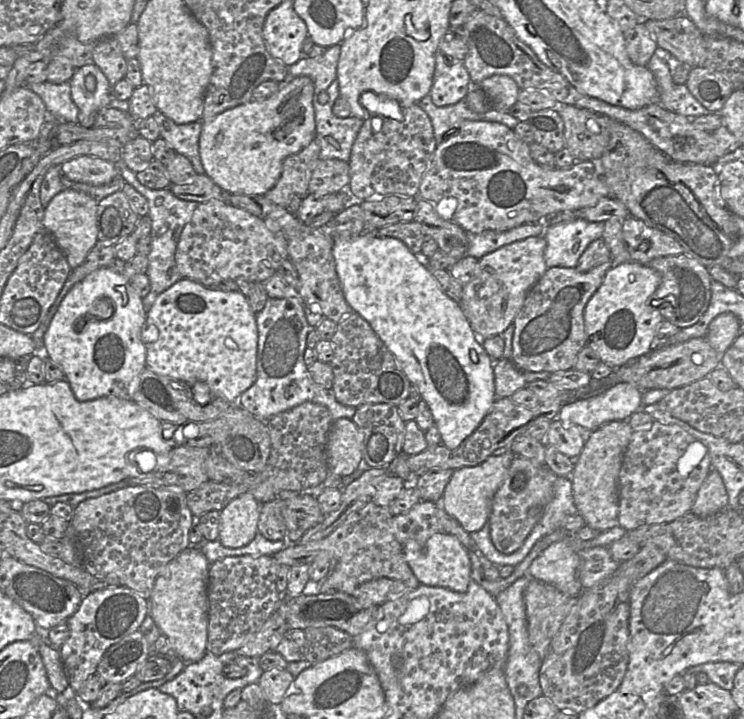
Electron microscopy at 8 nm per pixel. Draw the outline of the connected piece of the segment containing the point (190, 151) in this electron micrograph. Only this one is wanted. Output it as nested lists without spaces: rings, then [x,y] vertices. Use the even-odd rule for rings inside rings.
[[[158,109],[153,114],[153,117],[159,125],[160,138],[164,139],[177,153],[187,157],[198,175],[205,174],[199,153],[202,122],[195,121],[187,124],[177,124]]]

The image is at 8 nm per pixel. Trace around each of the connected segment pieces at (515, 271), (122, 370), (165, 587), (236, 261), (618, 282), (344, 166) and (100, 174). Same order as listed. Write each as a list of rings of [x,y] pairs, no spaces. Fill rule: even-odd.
[[[533,236],[505,245],[478,260],[474,278],[462,287],[463,293],[459,303],[477,336],[487,339],[500,335],[514,322],[528,292],[548,269],[544,259],[546,246],[544,236]]]
[[[107,267],[90,273],[66,294],[44,335],[43,346],[48,358],[64,372],[78,401],[108,396],[132,399],[139,377],[146,368],[146,348],[141,339],[146,312],[142,298],[130,281]],[[103,298],[107,298],[113,307],[109,319],[94,317],[96,302]],[[80,319],[87,321],[81,332],[77,332],[75,326]]]
[[[189,546],[177,555],[155,580],[149,602],[149,615],[165,635],[171,651],[185,663],[200,661],[207,653],[209,563],[199,548]]]
[[[218,200],[199,203],[191,219],[184,226],[175,252],[176,267],[182,278],[191,279],[211,287],[225,280],[244,278],[254,283],[264,283],[274,275],[280,263],[288,259],[285,237],[281,231],[272,232],[263,217]]]
[[[630,261],[608,270],[584,310],[587,346],[603,363],[617,369],[654,348],[656,329],[664,319],[651,305],[651,296],[660,283],[660,274],[646,264]]]
[[[319,159],[309,181],[309,194],[324,196],[347,190],[349,171],[348,162],[339,159]]]
[[[78,156],[60,165],[64,177],[73,182],[104,185],[118,174],[116,164],[93,156]]]

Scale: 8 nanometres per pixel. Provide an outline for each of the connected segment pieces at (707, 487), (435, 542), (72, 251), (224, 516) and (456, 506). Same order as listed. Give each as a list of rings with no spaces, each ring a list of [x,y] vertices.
[[[711,469],[699,488],[690,512],[699,517],[715,514],[728,506],[728,495],[721,475]]]
[[[439,532],[432,535],[425,544],[409,540],[403,544],[404,557],[414,575],[422,585],[442,587],[464,593],[468,589],[471,578],[471,561],[468,550],[452,534]]]
[[[64,188],[44,209],[43,227],[65,255],[70,268],[77,268],[98,241],[96,209],[98,202],[84,192]]]
[[[249,494],[234,498],[220,511],[218,541],[227,548],[249,544],[257,534],[261,504]]]
[[[509,451],[501,456],[489,456],[477,466],[454,470],[442,496],[442,507],[469,534],[479,531],[487,523],[493,497],[505,480],[515,456]]]

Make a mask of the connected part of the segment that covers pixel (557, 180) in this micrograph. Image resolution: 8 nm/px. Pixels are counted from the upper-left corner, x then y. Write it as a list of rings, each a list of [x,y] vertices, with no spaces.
[[[465,120],[448,138],[436,146],[430,165],[421,181],[418,197],[435,206],[444,220],[457,224],[467,233],[486,230],[498,232],[535,224],[557,212],[593,207],[610,192],[604,183],[603,167],[599,159],[575,162],[569,169],[547,170],[531,157],[529,146],[521,141],[509,141],[515,132],[505,124],[489,121]]]

